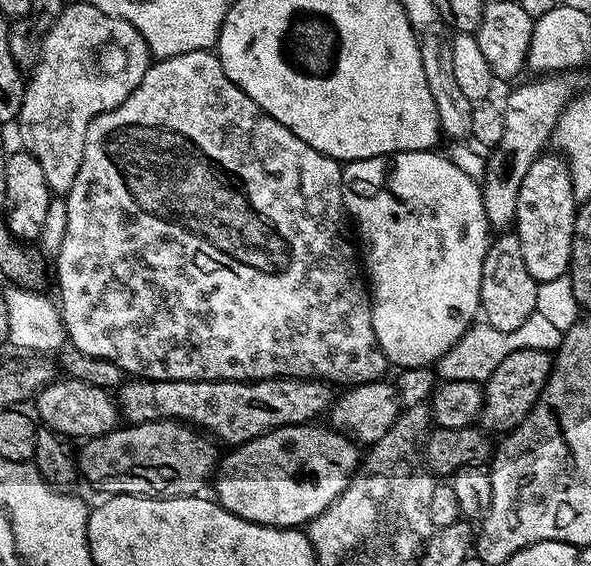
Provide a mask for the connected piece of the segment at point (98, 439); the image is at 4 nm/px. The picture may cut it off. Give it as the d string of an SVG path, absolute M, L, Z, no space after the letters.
M176 420L118 426L112 432L86 439L82 444L85 445L75 452L78 473L93 484L114 484L117 487L114 489L124 490L131 496L196 496L208 480L210 483L219 464L218 445L198 429Z

